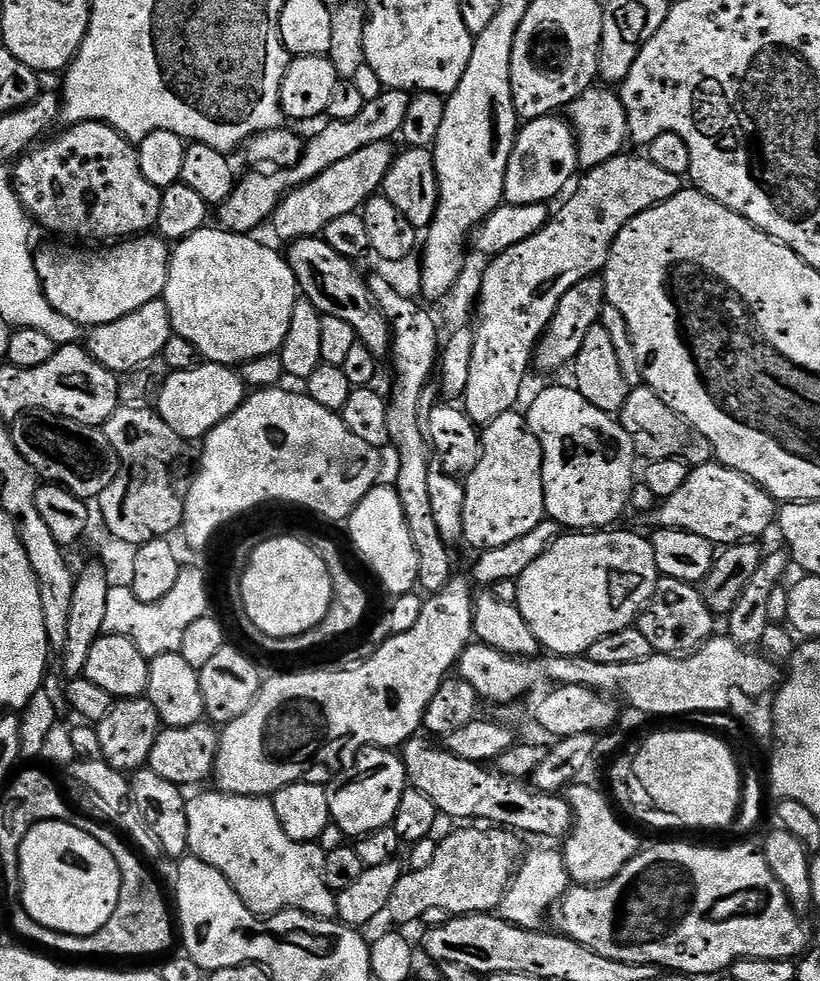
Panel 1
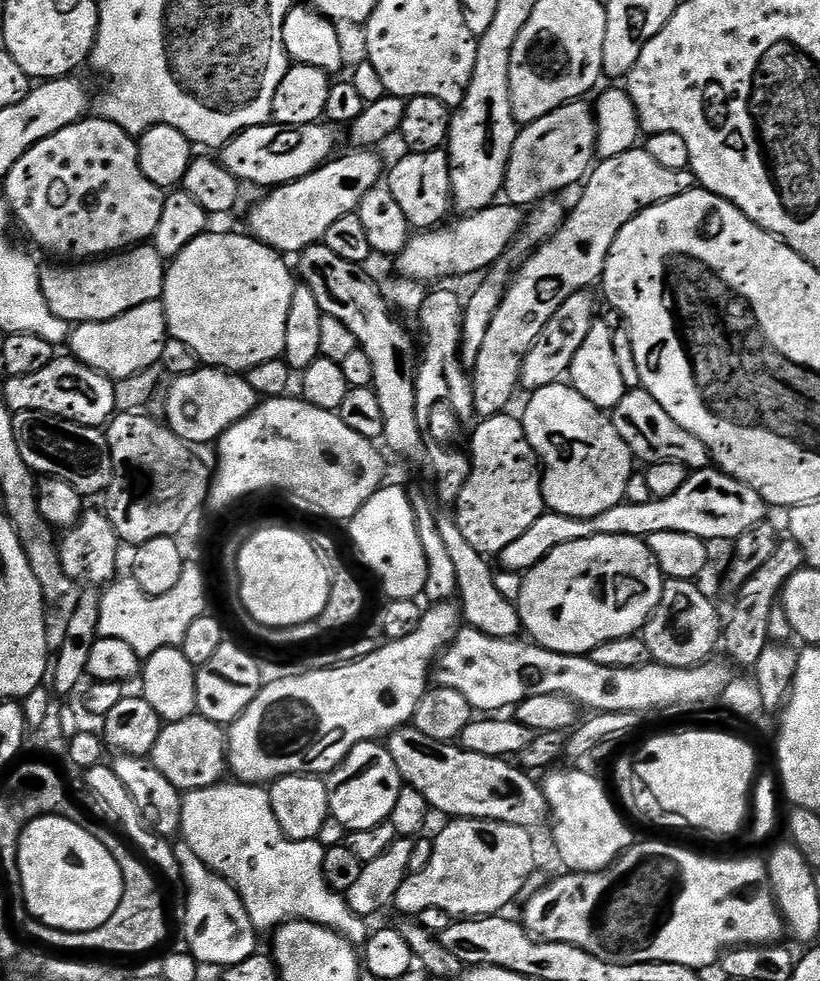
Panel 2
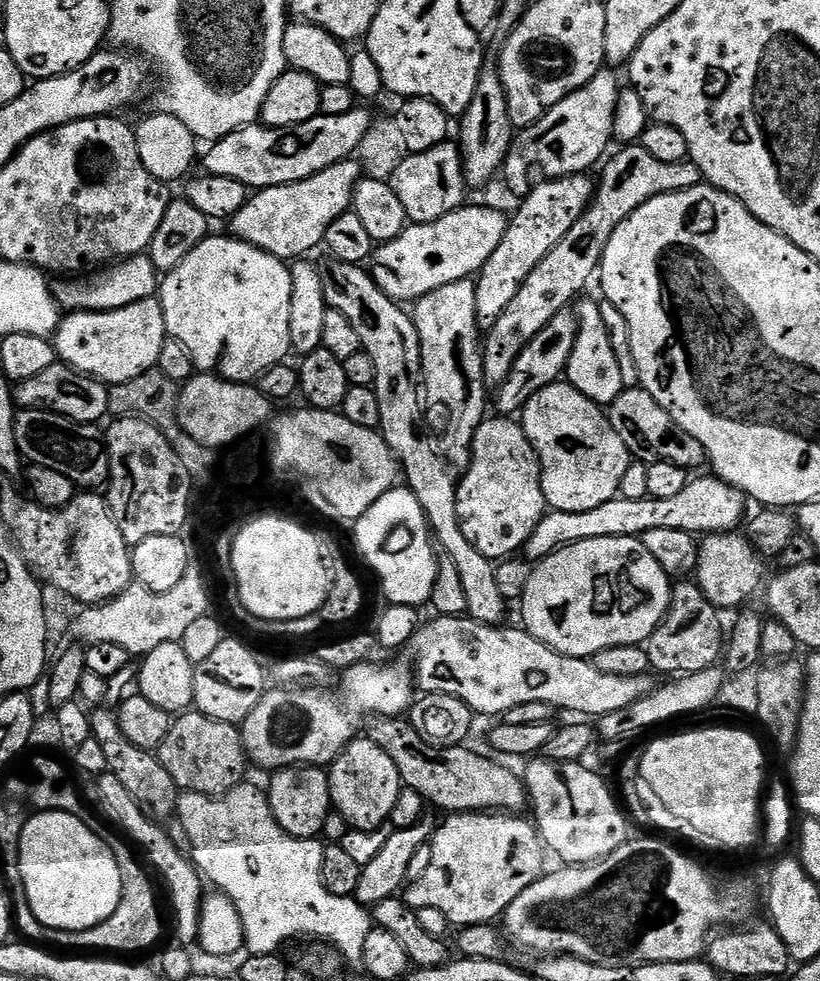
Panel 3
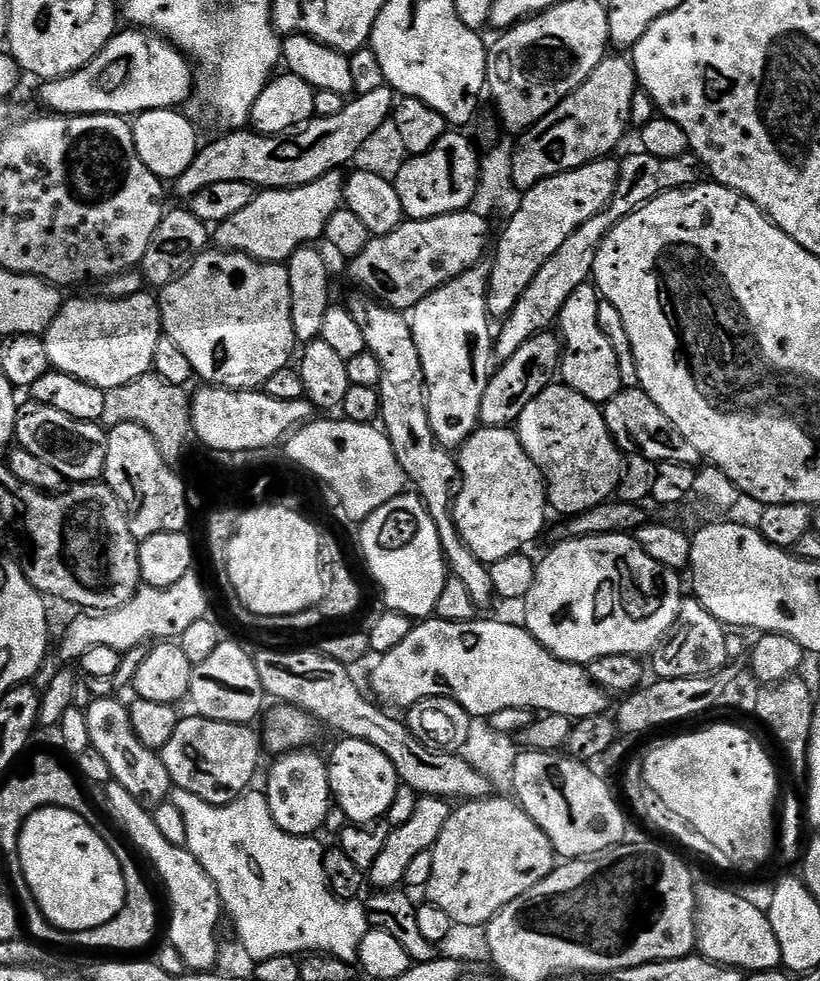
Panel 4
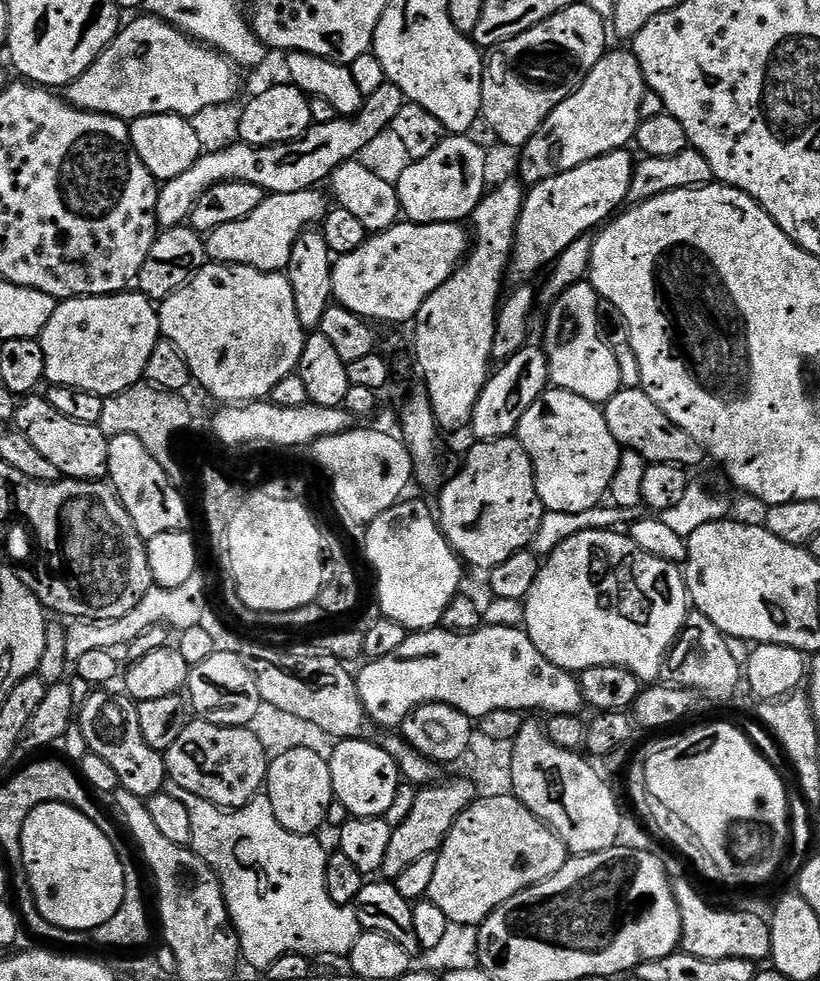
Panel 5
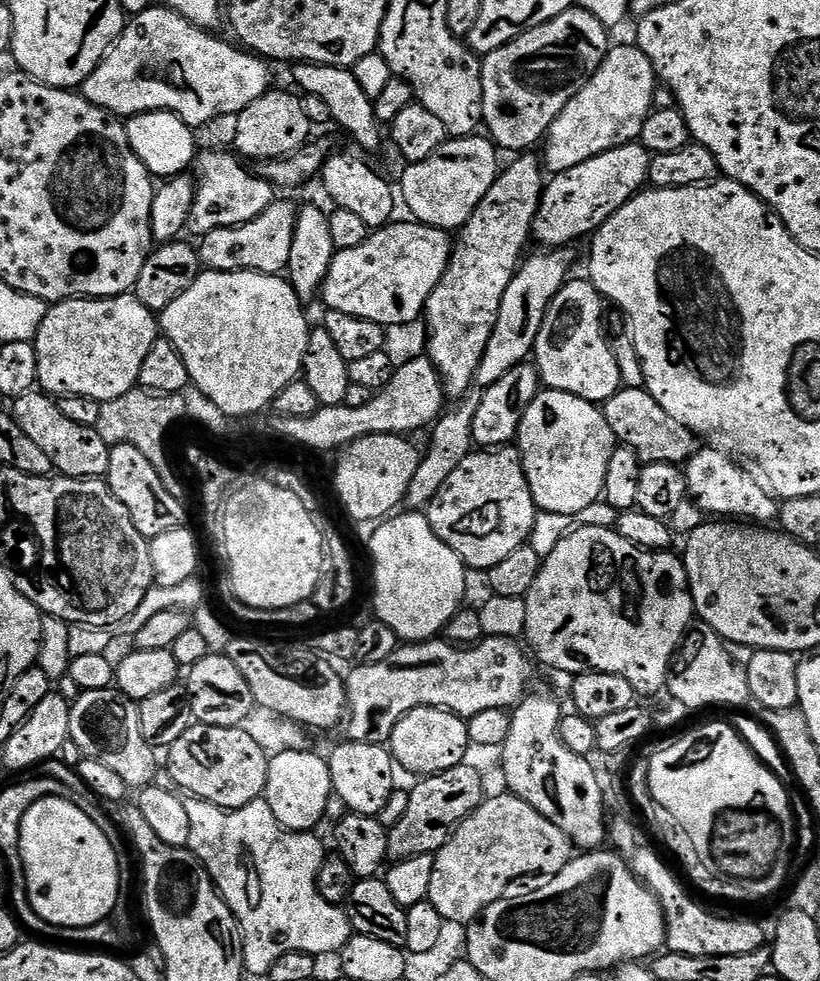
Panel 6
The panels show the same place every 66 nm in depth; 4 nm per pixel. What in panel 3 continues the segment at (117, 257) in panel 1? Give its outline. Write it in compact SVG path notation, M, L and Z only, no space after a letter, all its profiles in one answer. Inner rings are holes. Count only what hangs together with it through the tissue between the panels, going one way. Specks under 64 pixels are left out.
M147 254L130 256L111 266L101 267L91 274L75 278L60 278L51 285L52 296L61 309L68 312L105 312L130 306L134 302L151 300L158 292L158 273ZM96 272L96 273L95 273ZM92 275L93 276L88 276Z

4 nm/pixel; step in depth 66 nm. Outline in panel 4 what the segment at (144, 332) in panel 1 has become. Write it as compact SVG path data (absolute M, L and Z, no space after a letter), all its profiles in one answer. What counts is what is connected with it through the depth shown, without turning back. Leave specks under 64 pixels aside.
M141 290L132 296L61 303L60 312L52 319L47 332L42 336L46 354L50 354L52 368L105 390L114 386L126 386L126 382L134 382L134 378L149 375L152 372L154 350L162 335L160 306L157 297L151 294L153 295L151 291Z

